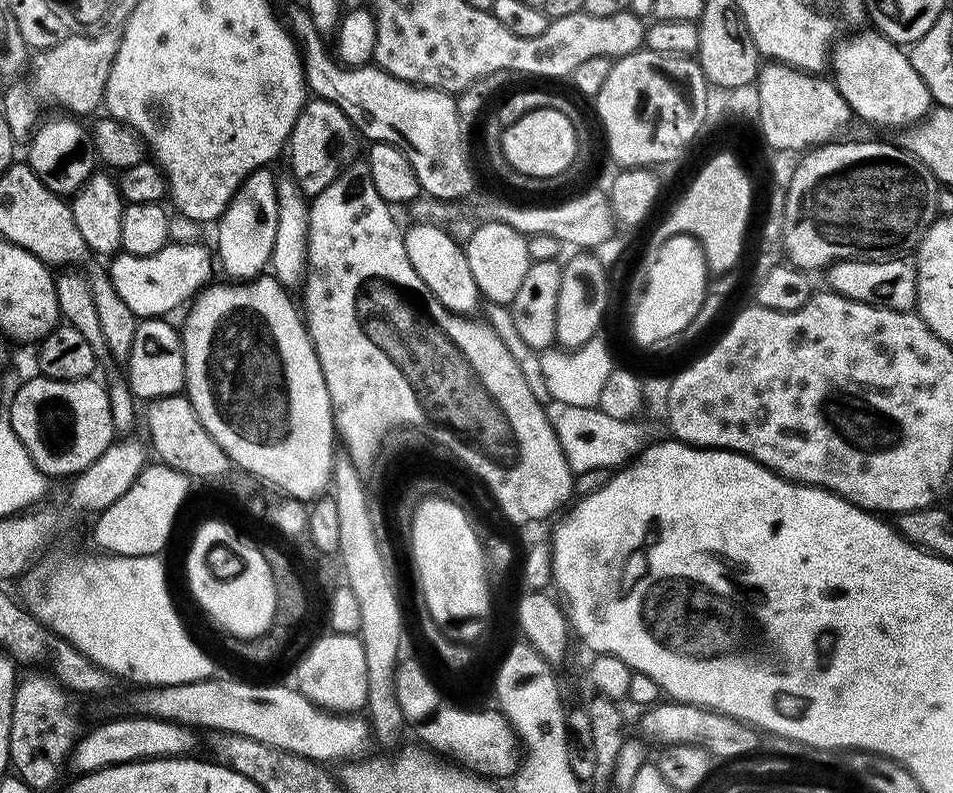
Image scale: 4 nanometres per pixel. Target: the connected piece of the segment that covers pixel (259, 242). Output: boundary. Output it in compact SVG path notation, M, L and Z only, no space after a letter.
M271 167L260 168L257 172L252 172L247 176L246 179L242 181L242 183L238 186L238 190L234 195L230 198L230 202L226 206L226 210L220 215L220 219L218 223L215 225L216 228L216 252L220 255L220 264L224 267L225 277L231 278L236 282L247 282L250 280L256 279L257 276L261 275L269 267L272 251L275 246L275 232L278 230L278 206L279 206L279 198L276 193L276 185L278 181L277 174L272 173L273 169Z

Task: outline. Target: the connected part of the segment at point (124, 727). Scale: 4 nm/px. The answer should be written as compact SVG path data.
M129 716L130 718L116 718L114 720L110 720L108 722L104 722L96 727L94 727L90 732L85 731L83 735L81 735L80 739L76 741L76 745L73 748L71 757L70 757L70 766L73 767L75 773L79 775L84 775L88 772L96 772L98 769L109 768L110 765L118 765L118 764L128 764L130 761L136 760L147 760L147 759L161 759L165 756L182 756L189 755L191 753L191 749L194 746L194 736L195 733L193 729L186 727L183 724L170 723L168 720L160 720L156 717L145 717L145 716Z

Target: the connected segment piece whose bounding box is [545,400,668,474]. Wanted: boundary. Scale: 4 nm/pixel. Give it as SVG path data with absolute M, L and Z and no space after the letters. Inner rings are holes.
M557 400L545 405L547 420L555 430L563 453L566 454L567 464L573 473L579 474L586 470L617 469L629 463L640 455L649 444L662 440L668 432L663 422L638 422L637 419L622 420L611 418L599 407L569 406Z

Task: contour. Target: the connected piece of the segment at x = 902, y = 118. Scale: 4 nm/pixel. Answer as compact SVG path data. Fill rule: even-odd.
M860 30L841 39L830 53L830 66L836 70L835 79L842 98L846 98L857 117L884 128L919 124L932 111L934 101L926 82L922 82L918 70L914 70L911 55L879 32L866 31Z

